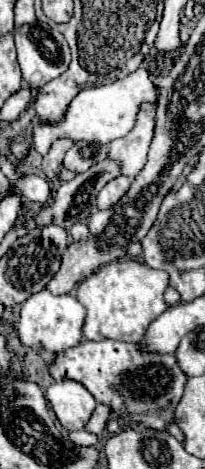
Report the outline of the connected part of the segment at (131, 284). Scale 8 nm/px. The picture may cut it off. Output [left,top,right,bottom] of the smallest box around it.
[77,259,169,343]

